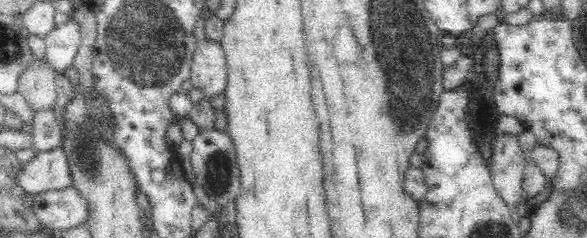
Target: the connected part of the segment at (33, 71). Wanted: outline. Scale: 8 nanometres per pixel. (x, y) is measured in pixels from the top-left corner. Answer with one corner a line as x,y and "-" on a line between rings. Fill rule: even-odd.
33,59
19,76
17,91
34,112
52,110
57,98
55,73
45,59

